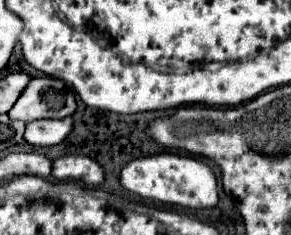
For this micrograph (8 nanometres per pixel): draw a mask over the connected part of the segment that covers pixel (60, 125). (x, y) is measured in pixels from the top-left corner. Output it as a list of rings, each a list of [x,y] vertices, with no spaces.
[[[73,118],[65,120],[35,120],[27,124],[25,140],[33,146],[55,146],[61,144],[73,130]]]

